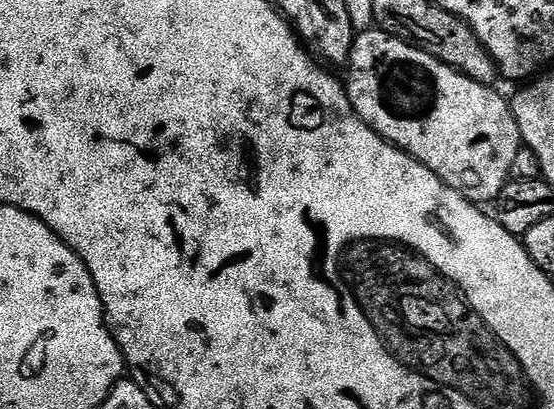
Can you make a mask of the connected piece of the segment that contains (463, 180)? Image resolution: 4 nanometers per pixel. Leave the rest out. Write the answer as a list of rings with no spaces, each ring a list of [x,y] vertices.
[[[378,27],[364,29],[356,36],[345,72],[345,88],[359,118],[386,141],[429,167],[450,189],[470,201],[491,203],[506,187],[521,142],[510,100],[503,98],[498,88],[461,75],[418,45],[391,37]]]

